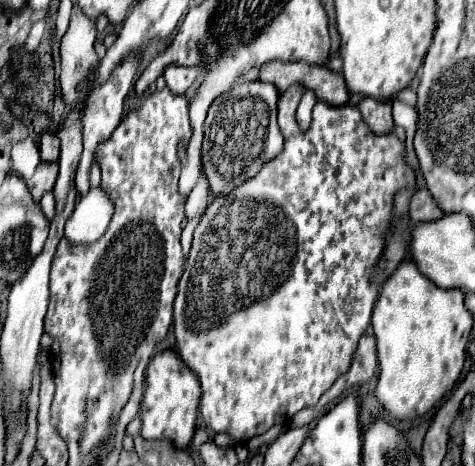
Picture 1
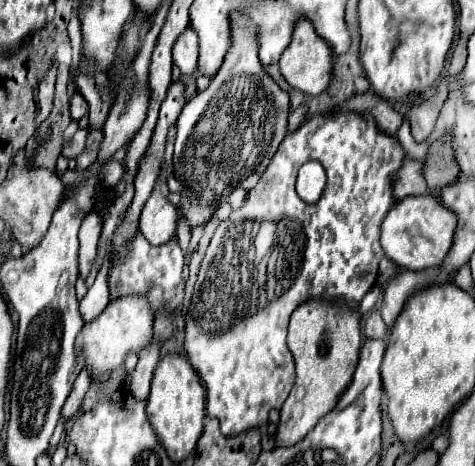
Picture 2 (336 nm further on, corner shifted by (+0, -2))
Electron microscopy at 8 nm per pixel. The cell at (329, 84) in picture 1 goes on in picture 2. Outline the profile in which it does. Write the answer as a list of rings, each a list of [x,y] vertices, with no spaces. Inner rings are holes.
[[[300,18],[300,22],[296,22],[292,42],[282,52],[280,58],[280,72],[292,88],[308,96],[318,96],[328,88],[332,78],[332,50],[324,40],[320,40],[320,36],[314,32],[314,26],[312,22],[308,22],[308,18]]]

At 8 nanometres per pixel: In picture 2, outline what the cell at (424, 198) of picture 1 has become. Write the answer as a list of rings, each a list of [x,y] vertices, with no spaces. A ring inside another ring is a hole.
[[[404,160],[402,168],[394,174],[394,198],[402,200],[406,196],[424,196],[430,194],[424,174],[422,174],[422,162],[418,160]]]

